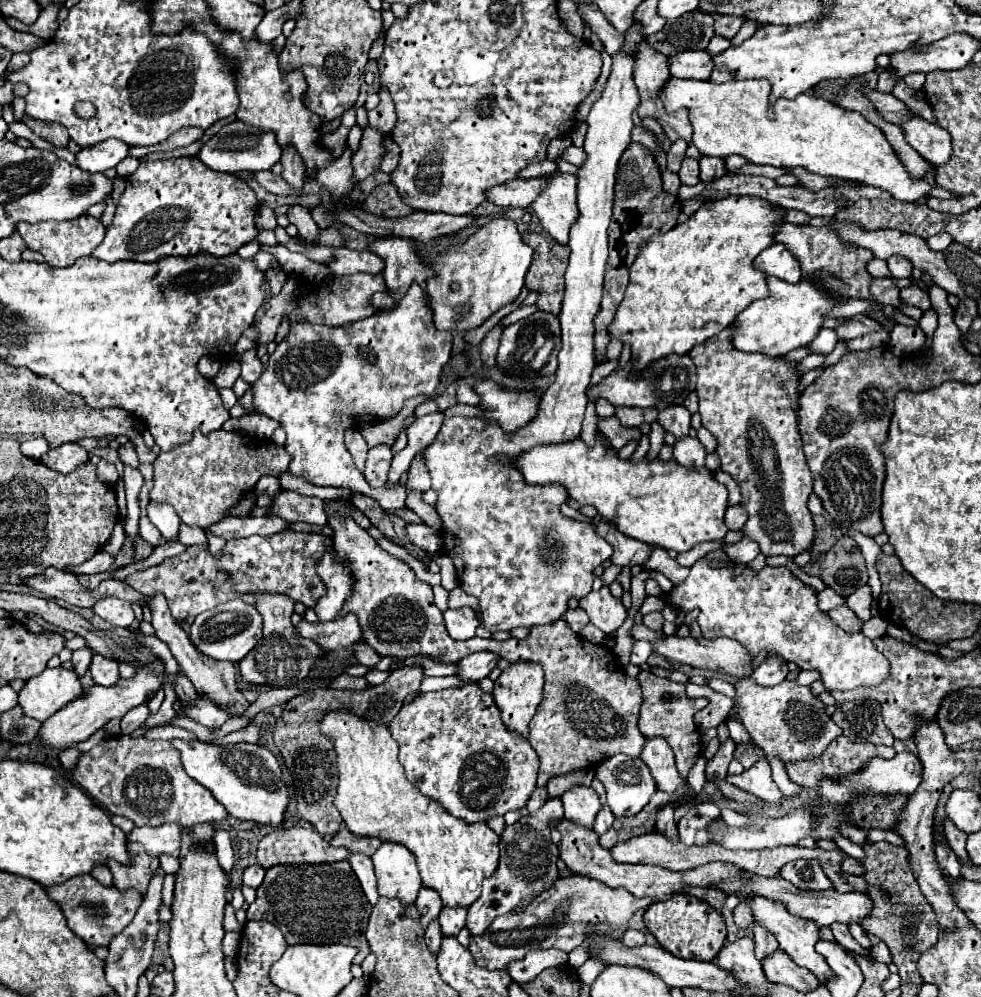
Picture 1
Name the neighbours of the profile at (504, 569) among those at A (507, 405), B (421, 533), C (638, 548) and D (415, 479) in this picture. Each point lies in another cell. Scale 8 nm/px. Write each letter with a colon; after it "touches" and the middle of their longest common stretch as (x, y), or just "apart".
A: touches (515, 429)
B: touches (441, 540)
C: touches (605, 540)
D: touches (427, 468)

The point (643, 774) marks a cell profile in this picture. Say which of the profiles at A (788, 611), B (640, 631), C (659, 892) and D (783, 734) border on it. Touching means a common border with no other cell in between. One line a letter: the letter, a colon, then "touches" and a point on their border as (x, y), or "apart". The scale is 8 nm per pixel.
A: apart
B: apart
C: apart
D: apart

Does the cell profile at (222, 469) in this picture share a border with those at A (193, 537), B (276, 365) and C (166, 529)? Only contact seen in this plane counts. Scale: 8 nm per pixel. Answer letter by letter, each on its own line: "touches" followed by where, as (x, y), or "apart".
A: touches (191, 525)
B: touches (288, 455)
C: touches (170, 505)

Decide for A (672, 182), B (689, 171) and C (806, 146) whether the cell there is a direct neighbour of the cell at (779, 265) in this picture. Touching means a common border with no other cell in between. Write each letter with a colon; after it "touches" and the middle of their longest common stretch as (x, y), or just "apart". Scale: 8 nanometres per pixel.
A: apart
B: apart
C: apart

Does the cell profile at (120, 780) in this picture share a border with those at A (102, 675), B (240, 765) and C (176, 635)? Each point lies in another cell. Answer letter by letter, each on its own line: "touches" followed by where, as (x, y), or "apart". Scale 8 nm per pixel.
A: apart
B: touches (196, 780)
C: apart

